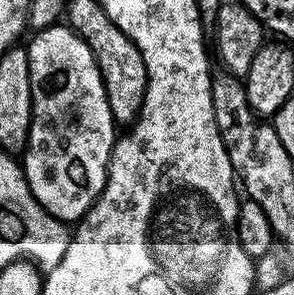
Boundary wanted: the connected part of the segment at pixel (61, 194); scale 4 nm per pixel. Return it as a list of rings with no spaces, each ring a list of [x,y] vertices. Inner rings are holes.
[[[63,24],[49,25],[39,30],[26,45],[29,57],[32,122],[29,125],[28,144],[22,152],[24,178],[28,180],[34,199],[52,217],[65,223],[79,222],[104,190],[108,178],[108,164],[118,136],[118,126],[106,99],[106,87],[98,71],[98,63],[77,33]]]

